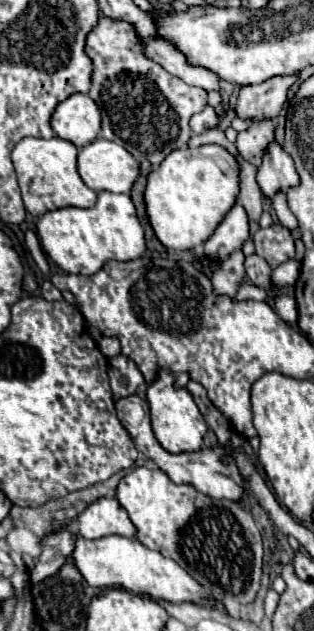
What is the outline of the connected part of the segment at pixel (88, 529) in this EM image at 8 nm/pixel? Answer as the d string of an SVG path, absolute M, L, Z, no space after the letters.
M98 499L78 515L78 533L86 539L108 535L134 537L134 523L116 499Z

